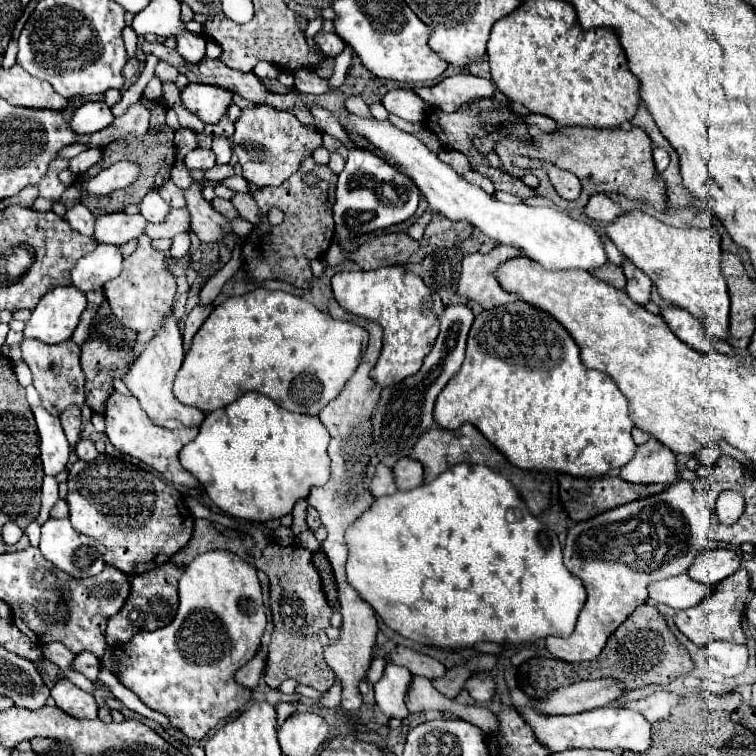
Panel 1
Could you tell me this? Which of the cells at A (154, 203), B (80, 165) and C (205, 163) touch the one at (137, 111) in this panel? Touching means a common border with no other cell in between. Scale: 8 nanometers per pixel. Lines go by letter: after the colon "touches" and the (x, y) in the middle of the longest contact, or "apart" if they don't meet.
A: apart
B: touches (96, 146)
C: apart

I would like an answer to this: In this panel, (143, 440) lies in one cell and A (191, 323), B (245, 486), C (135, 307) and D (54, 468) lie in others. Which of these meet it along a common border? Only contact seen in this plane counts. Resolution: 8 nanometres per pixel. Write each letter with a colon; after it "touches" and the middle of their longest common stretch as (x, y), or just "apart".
A: apart
B: touches (184, 466)
C: touches (156, 424)
D: apart

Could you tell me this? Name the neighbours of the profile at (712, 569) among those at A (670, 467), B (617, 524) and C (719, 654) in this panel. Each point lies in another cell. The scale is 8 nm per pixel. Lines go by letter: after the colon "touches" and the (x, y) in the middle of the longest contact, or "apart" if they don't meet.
A: apart
B: touches (693, 561)
C: apart

